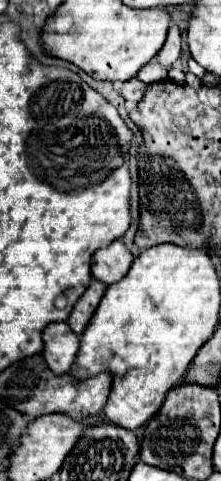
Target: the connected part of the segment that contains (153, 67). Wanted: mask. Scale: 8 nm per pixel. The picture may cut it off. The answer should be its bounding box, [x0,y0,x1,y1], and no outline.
[137,60,167,84]

